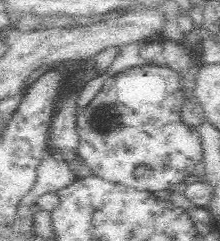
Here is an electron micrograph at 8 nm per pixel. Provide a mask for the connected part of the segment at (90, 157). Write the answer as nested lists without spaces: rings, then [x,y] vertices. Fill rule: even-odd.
[[[164,62],[136,65],[109,76],[95,98],[80,108],[76,117],[76,132],[80,141],[77,152],[83,160],[82,164],[89,168],[91,174],[103,180],[151,193],[168,191],[173,184],[184,182],[202,161],[203,150],[196,128],[182,120],[186,102],[179,74]]]

